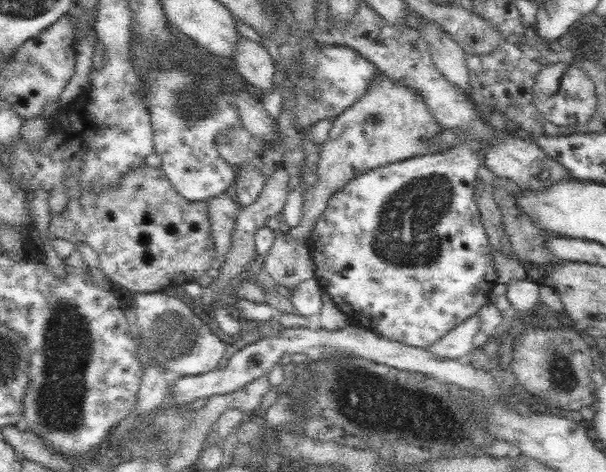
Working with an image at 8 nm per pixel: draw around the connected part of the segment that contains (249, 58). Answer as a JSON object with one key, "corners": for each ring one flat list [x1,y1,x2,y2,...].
{"corners":[[240,35,231,57,243,78,252,86,261,88,263,92,273,88,275,64,263,44]]}

